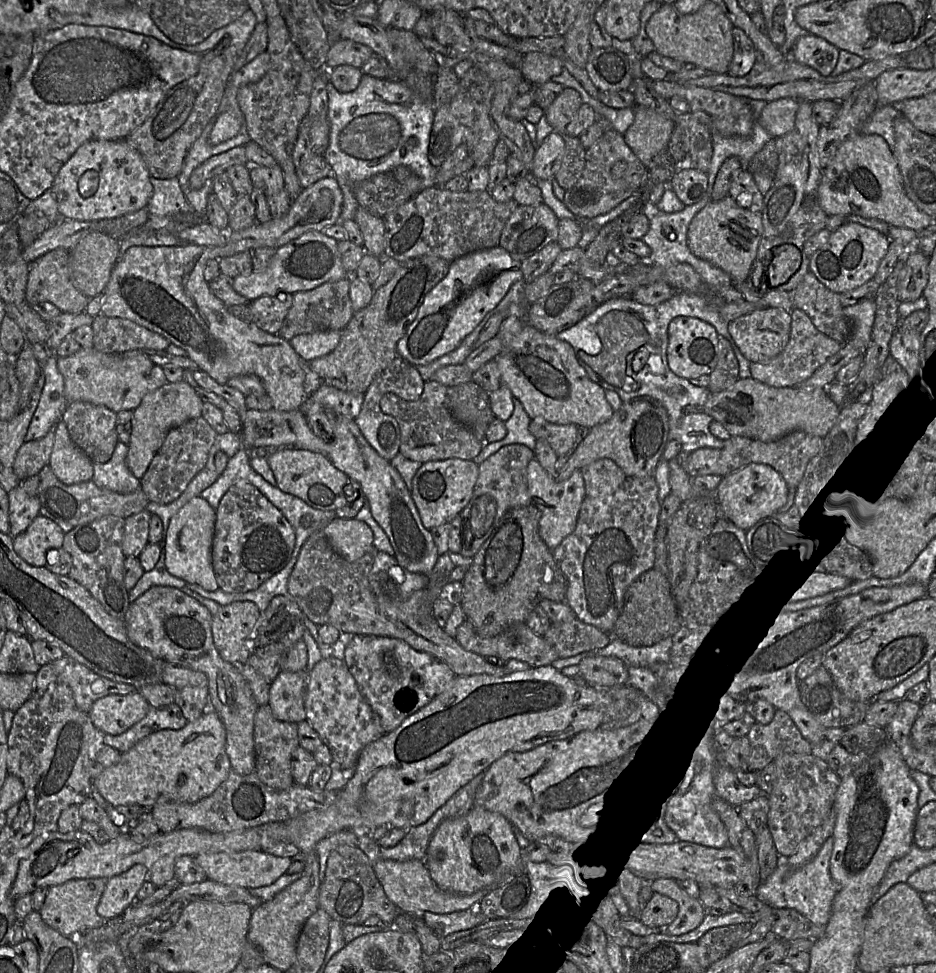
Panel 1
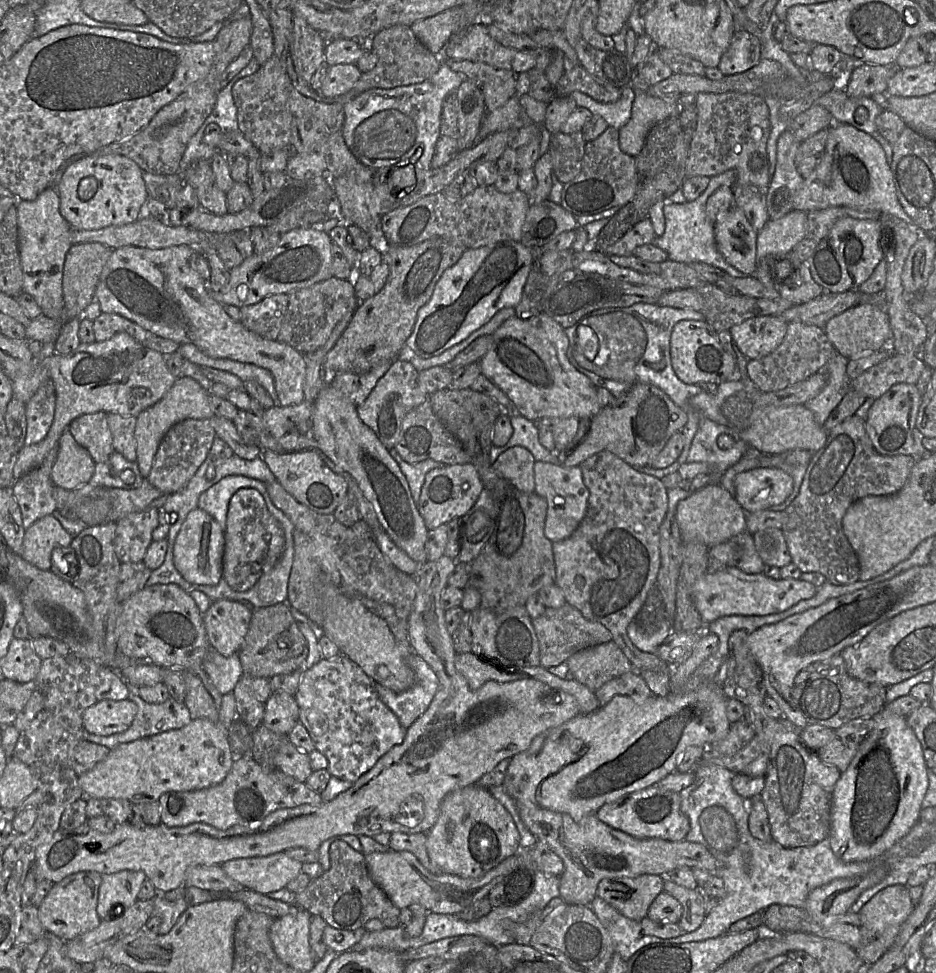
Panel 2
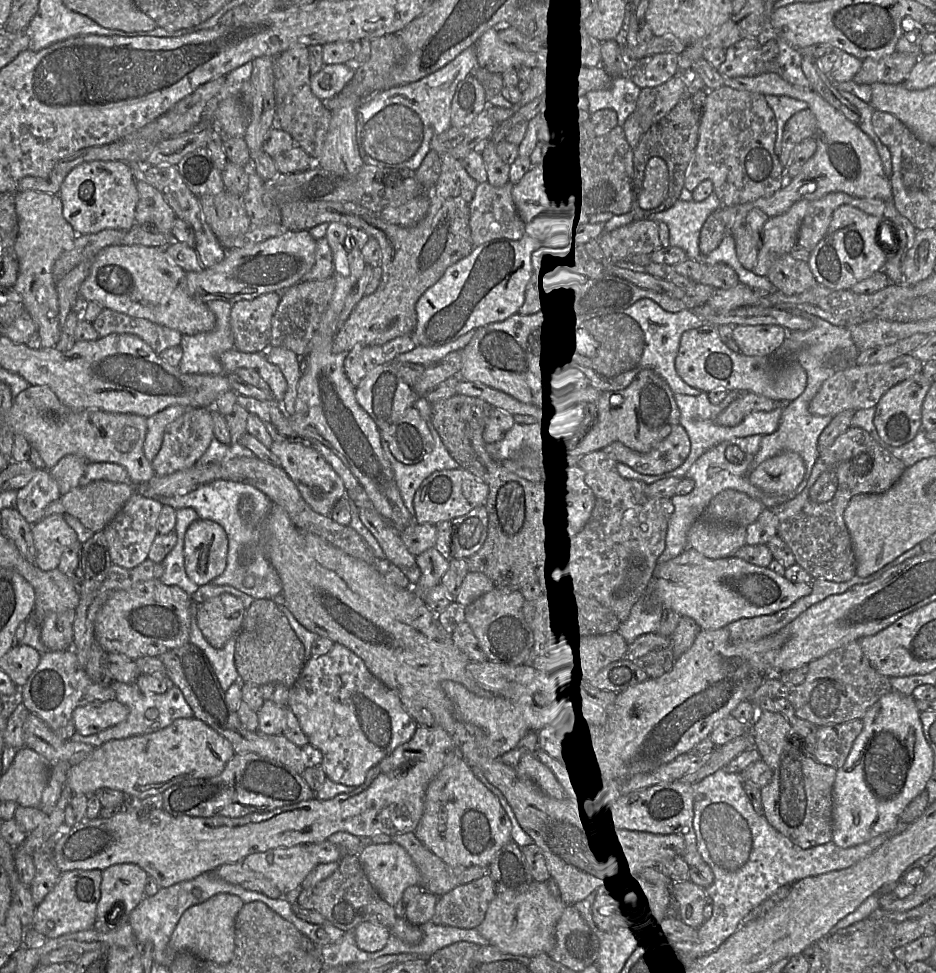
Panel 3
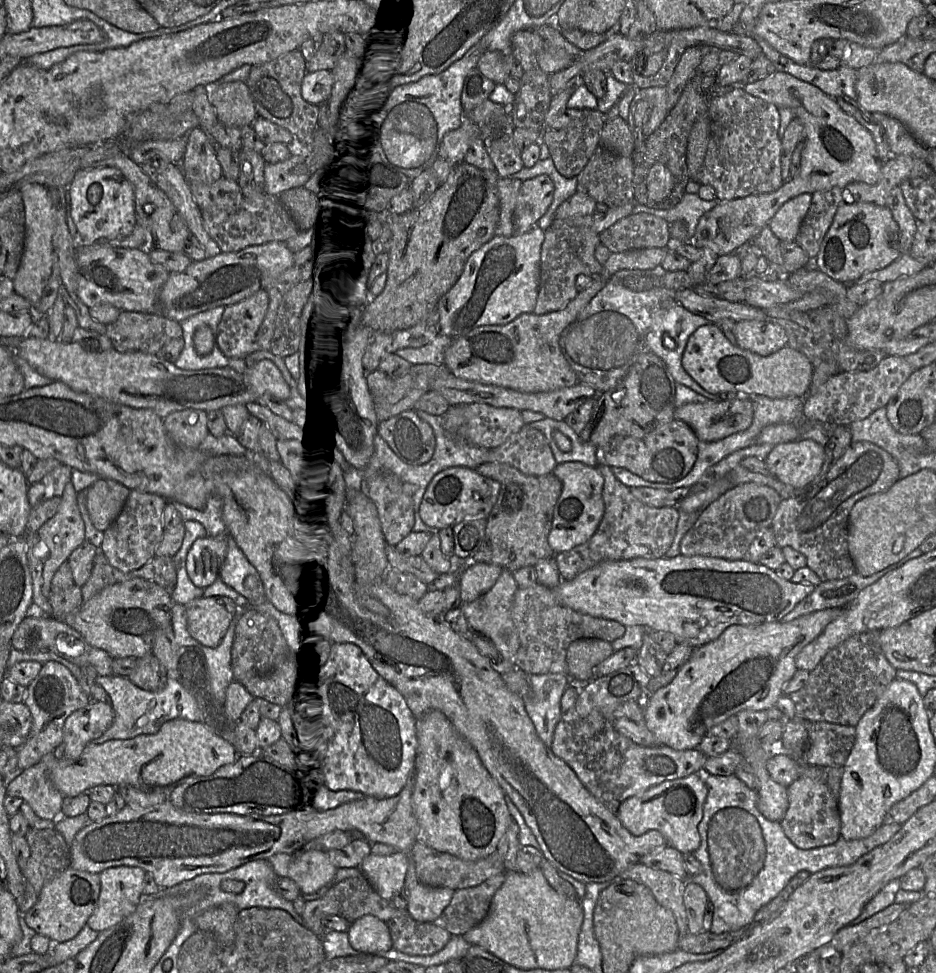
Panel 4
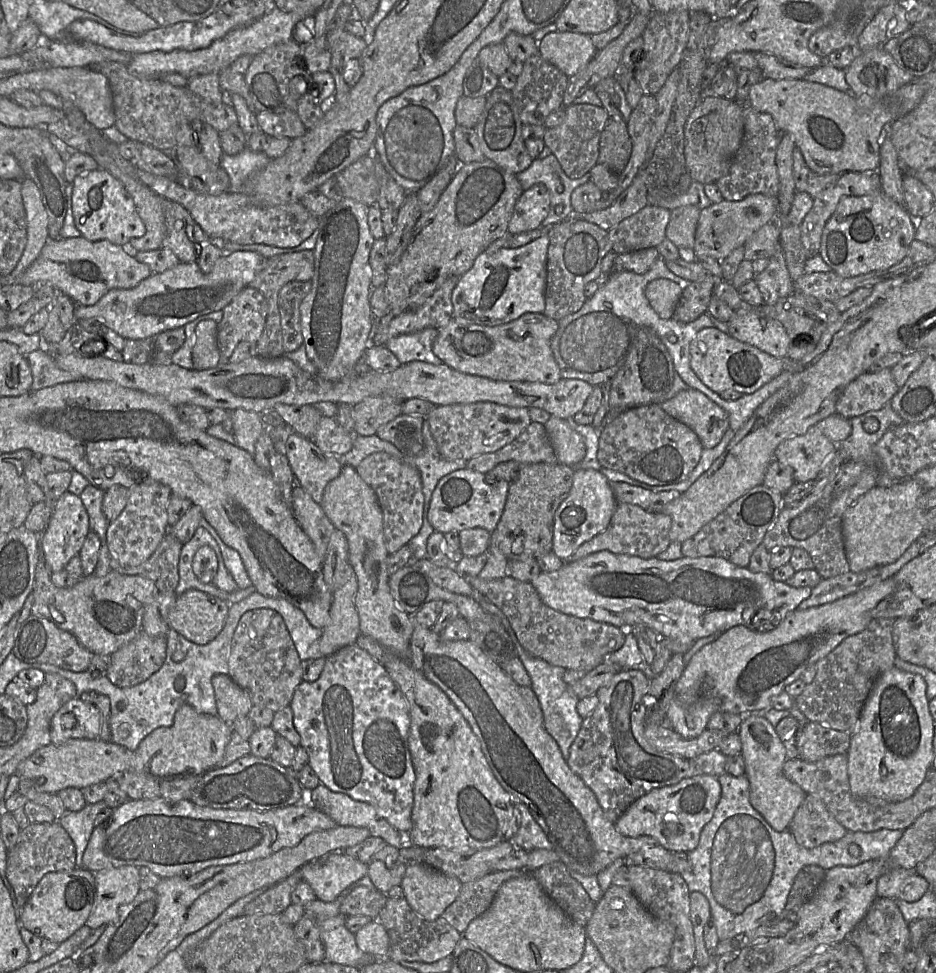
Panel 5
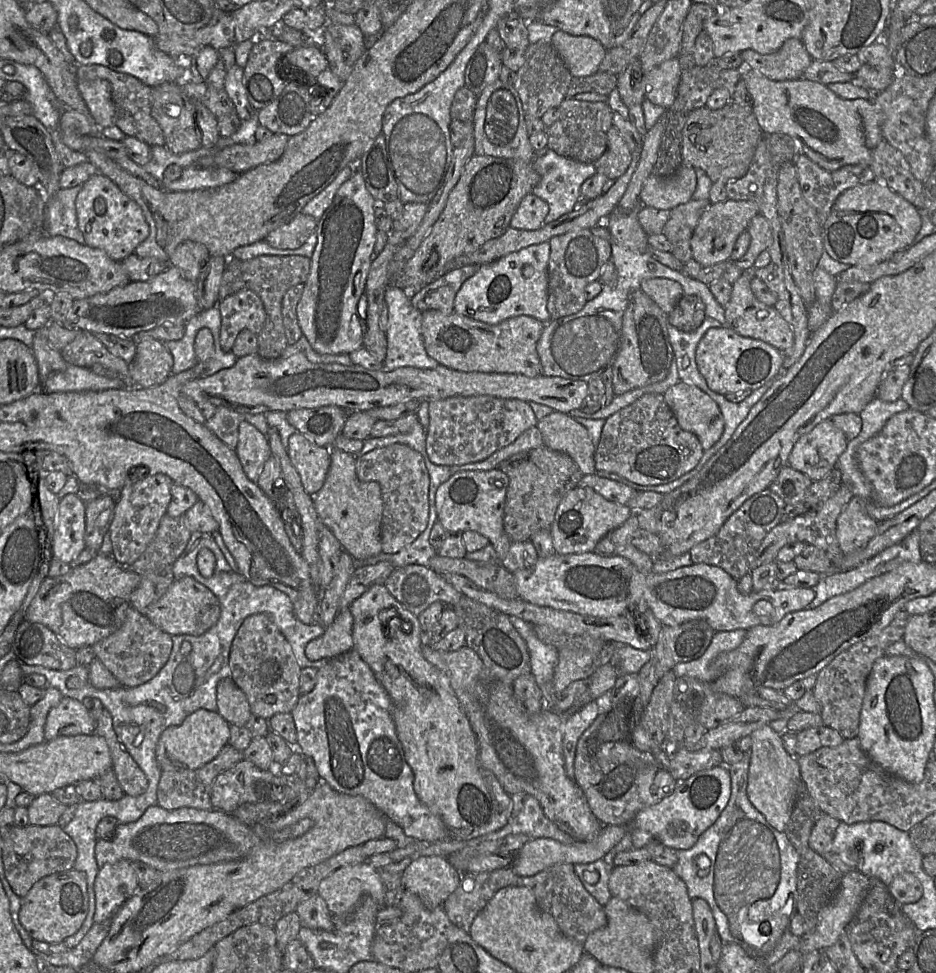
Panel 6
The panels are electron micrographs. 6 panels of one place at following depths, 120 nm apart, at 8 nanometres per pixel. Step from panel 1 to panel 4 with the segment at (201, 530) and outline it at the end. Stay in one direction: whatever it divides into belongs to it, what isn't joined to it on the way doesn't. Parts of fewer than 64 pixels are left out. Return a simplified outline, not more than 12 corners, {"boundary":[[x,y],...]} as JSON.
{"boundary":[[228,535],[198,538],[186,559],[189,578],[205,588],[220,574]]}

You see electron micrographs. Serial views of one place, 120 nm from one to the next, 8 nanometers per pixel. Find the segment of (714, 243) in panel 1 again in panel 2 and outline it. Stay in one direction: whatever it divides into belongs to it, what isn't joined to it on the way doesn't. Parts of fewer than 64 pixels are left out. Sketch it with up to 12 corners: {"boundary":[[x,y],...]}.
{"boundary":[[735,204],[714,223],[727,263],[751,276],[757,234]]}

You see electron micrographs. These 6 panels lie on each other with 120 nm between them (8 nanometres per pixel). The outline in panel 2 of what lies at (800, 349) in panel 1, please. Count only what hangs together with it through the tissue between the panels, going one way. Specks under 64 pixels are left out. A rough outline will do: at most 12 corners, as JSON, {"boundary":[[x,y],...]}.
{"boundary":[[794,321],[749,359],[748,378],[778,391],[817,373],[835,352],[824,328]]}

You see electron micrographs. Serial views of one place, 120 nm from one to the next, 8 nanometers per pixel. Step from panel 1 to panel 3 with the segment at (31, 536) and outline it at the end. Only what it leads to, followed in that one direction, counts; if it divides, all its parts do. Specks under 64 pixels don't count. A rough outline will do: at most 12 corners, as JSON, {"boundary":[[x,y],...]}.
{"boundary":[[61,514],[32,526],[35,565],[56,569],[62,554],[78,542]]}

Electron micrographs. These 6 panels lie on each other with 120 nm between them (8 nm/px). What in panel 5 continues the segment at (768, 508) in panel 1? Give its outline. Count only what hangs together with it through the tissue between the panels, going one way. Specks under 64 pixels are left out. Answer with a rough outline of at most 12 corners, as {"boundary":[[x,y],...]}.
{"boundary":[[816,425],[774,451],[795,482],[815,479],[838,445]]}

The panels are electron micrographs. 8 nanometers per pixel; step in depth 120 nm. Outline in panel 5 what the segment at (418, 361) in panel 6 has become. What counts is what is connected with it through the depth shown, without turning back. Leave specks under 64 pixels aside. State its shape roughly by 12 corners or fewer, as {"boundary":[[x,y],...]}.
{"boundary":[[437,329],[393,337],[385,347],[402,365],[441,365],[433,352]]}

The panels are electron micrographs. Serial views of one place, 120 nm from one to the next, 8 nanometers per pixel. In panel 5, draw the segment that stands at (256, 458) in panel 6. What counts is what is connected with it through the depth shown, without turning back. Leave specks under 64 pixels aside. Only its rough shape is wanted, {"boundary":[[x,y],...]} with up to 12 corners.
{"boundary":[[232,411],[237,446],[253,456],[266,428],[260,414]]}

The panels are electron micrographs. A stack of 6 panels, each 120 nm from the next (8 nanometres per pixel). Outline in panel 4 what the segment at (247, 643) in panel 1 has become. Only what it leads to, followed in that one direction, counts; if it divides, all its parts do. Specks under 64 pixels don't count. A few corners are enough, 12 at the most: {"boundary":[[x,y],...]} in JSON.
{"boundary":[[227,596],[186,604],[188,632],[214,648],[236,613]]}

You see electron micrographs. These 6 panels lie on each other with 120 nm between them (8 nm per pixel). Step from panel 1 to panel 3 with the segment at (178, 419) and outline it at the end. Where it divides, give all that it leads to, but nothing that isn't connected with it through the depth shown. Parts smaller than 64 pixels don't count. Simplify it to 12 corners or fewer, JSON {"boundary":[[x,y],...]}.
{"boundary":[[169,406],[146,418],[145,457],[158,454],[166,427],[189,407]]}

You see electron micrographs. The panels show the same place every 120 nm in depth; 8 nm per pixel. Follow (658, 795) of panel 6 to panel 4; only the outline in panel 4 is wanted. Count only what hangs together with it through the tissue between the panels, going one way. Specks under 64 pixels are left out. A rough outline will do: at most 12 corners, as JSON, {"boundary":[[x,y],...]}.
{"boundary":[[638,664],[581,686],[550,746],[609,811],[702,774],[698,749],[640,746],[613,713],[644,705]]}

